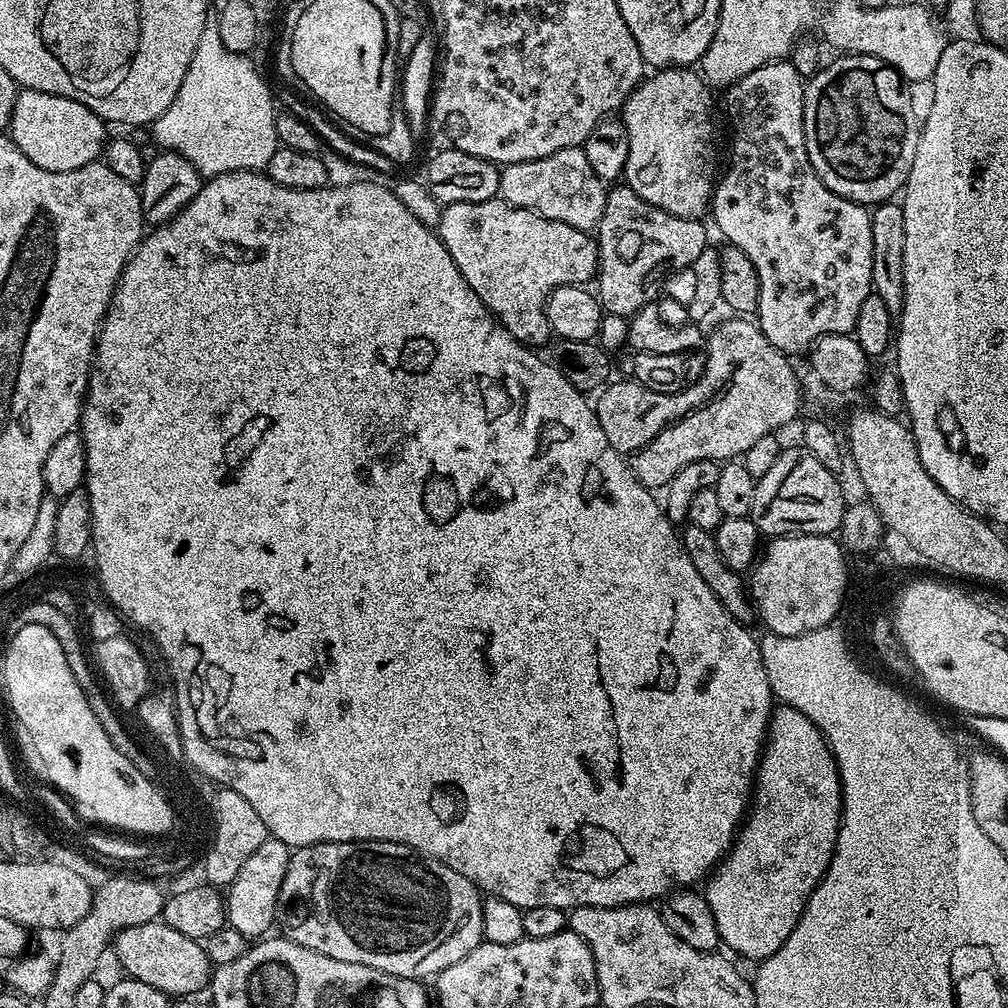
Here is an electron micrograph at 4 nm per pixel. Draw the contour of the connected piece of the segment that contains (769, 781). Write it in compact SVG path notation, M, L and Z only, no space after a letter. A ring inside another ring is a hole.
M787 706L777 707L769 719L766 743L762 748L760 763L756 765L756 778L754 791L750 797L750 807L747 809L746 815L734 837L732 847L724 855L724 859L712 869L706 880L708 889L703 889L702 892L714 914L714 922L718 924L720 943L725 949L729 948L729 950L727 949L729 953L737 952L738 955L745 956L748 960L759 962L770 958L770 954L778 951L786 942L786 938L790 938L790 930L794 930L794 926L798 926L798 918L802 918L810 894L820 885L824 871L828 869L828 863L832 860L832 855L836 849L838 830L840 829L840 811L843 808L844 799L840 793L840 772L836 769L836 759L832 756L832 751L828 748L828 742L818 730L818 726L814 726L814 722L810 722L810 718L806 718L806 714L802 714L798 710Z

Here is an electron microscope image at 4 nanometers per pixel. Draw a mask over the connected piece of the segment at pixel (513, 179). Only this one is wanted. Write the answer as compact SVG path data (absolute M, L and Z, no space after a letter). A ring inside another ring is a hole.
M583 147L558 150L558 154L546 158L514 162L500 168L499 199L515 208L536 212L542 218L566 222L566 226L574 226L586 233L591 233L599 225L602 210L606 210L608 193L605 181L594 174L594 166L590 166L590 158L586 158Z

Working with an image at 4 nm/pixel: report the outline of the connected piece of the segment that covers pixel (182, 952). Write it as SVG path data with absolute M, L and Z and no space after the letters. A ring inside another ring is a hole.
M153 922L122 928L114 937L114 952L115 948L121 966L131 979L146 982L146 986L154 986L170 998L192 996L209 987L214 965L208 961L203 943L178 934L169 924Z

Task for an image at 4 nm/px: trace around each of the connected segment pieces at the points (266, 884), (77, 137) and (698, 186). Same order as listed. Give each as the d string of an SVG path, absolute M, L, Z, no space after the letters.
M269 838L246 858L242 870L238 870L238 878L226 888L226 924L238 930L238 934L249 938L260 938L268 927L276 924L276 903L278 890L282 890L282 878L286 878L288 863L293 849L286 842Z
M25 88L17 91L12 118L6 132L12 137L18 150L22 150L22 154L26 154L30 162L34 162L34 166L42 166L42 170L65 172L78 170L101 159L106 143L104 128L106 129L105 121L82 102Z
M689 67L659 69L641 81L620 112L628 138L627 162L622 177L625 185L644 202L675 217L699 219L710 206L716 180L716 173L713 172L716 156L710 94L711 89L704 78Z

